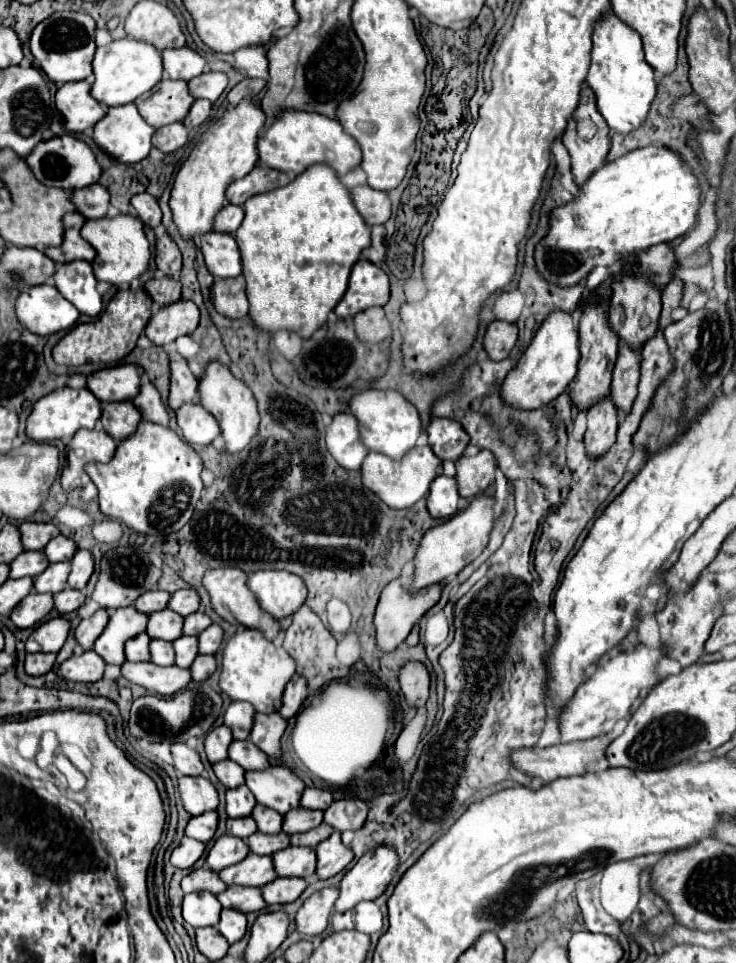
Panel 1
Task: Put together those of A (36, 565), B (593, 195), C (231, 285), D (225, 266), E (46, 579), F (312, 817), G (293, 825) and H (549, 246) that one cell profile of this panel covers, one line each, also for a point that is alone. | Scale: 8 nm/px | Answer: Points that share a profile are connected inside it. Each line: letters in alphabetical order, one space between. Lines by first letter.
A
B H
C
D
E
F G

